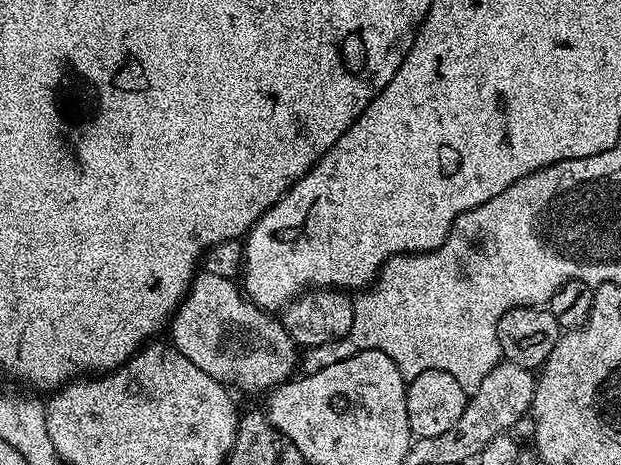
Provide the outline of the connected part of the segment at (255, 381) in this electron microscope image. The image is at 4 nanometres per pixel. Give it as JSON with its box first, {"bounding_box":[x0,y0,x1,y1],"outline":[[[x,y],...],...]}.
{"bounding_box":[169,272,301,391],"outline":[[[206,272],[196,273],[191,289],[183,299],[183,305],[175,311],[169,323],[170,330],[170,341],[175,349],[180,350],[185,356],[185,360],[197,364],[201,372],[213,376],[213,380],[222,382],[224,386],[236,391],[270,391],[288,381],[296,373],[301,362],[300,347],[295,345],[282,321],[274,313],[255,305],[232,279],[213,276]]]}

